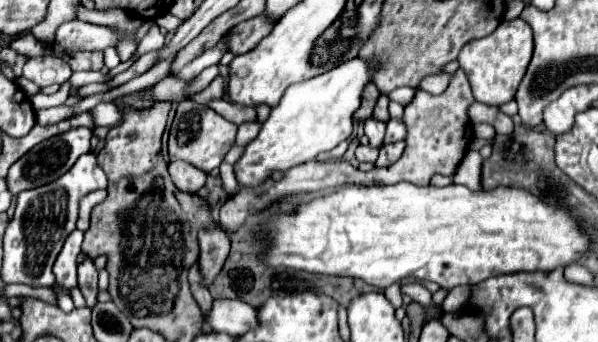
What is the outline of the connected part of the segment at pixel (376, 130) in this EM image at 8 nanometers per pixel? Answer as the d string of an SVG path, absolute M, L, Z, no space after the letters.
M370 117L368 121L364 121L364 133L366 133L366 137L370 139L370 145L372 145L372 147L376 147L376 149L378 149L378 147L382 145L384 129L386 129L386 123L376 121L374 117Z

